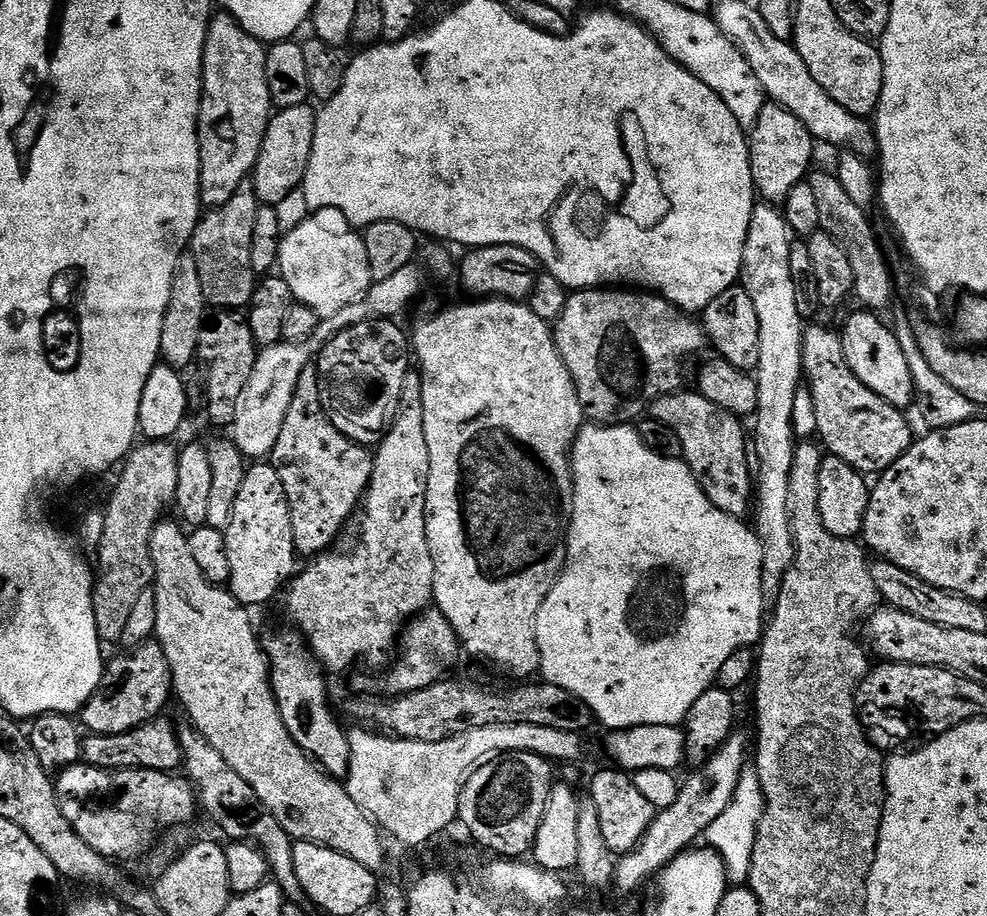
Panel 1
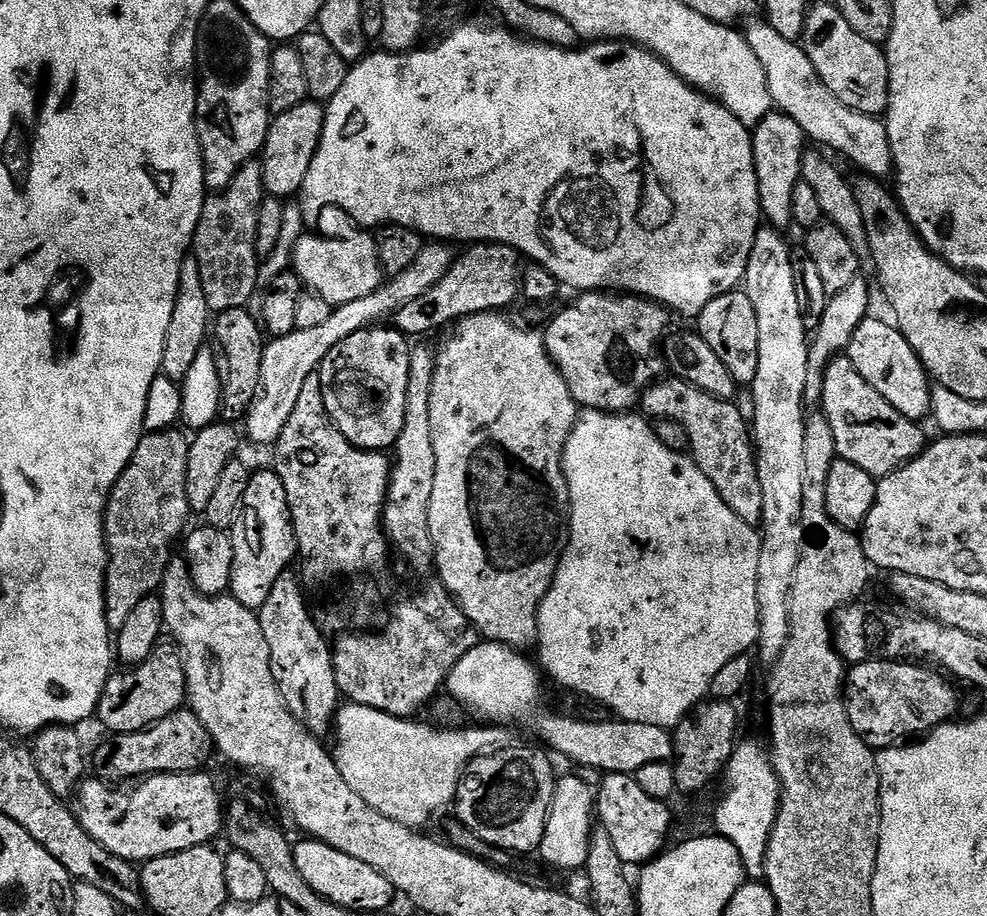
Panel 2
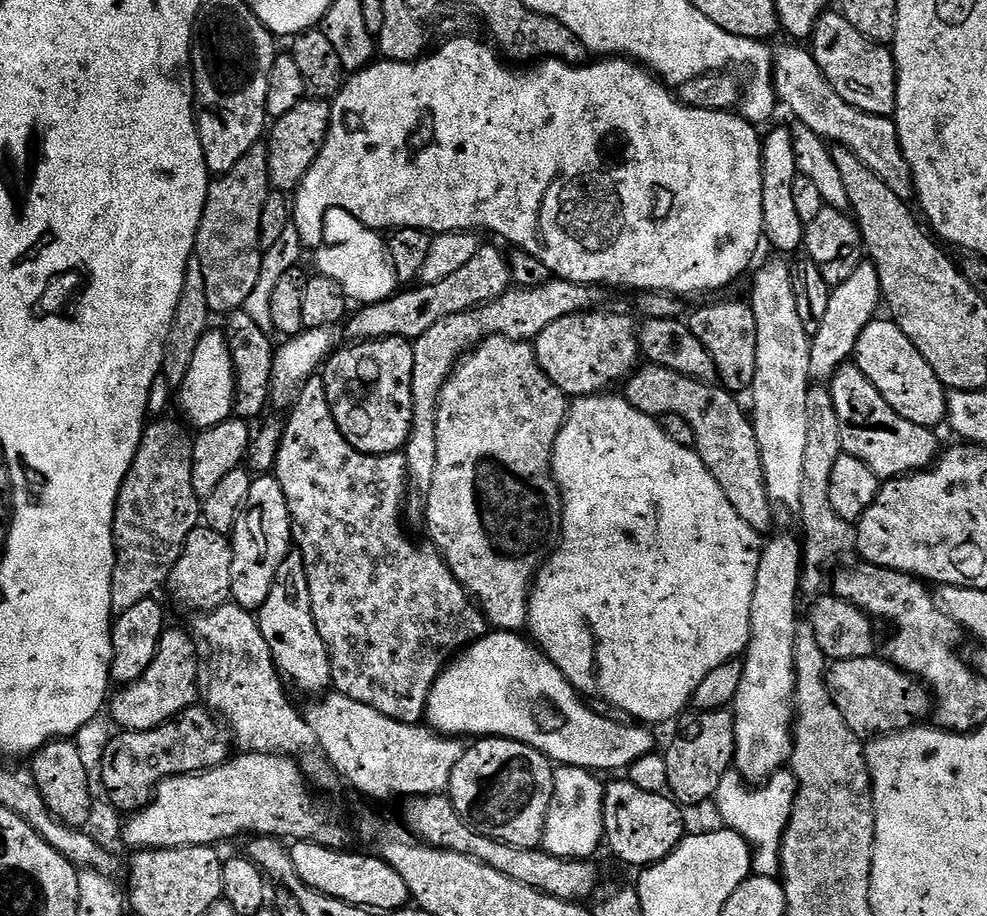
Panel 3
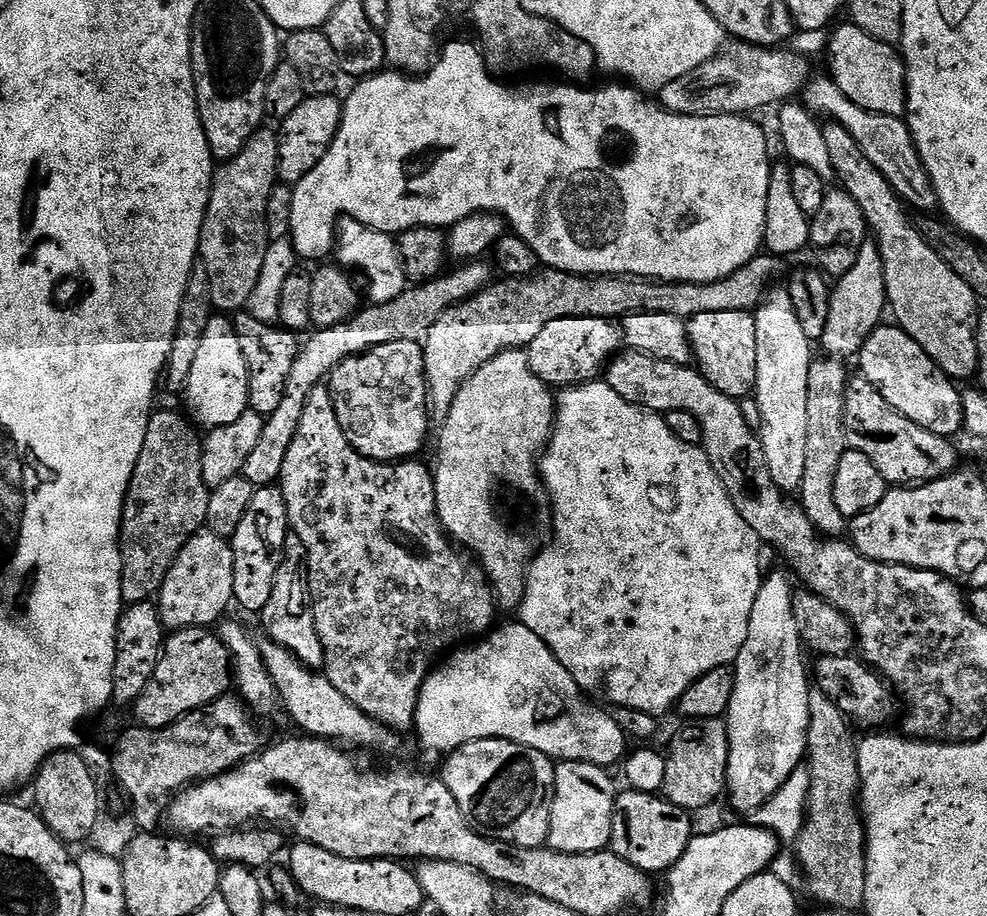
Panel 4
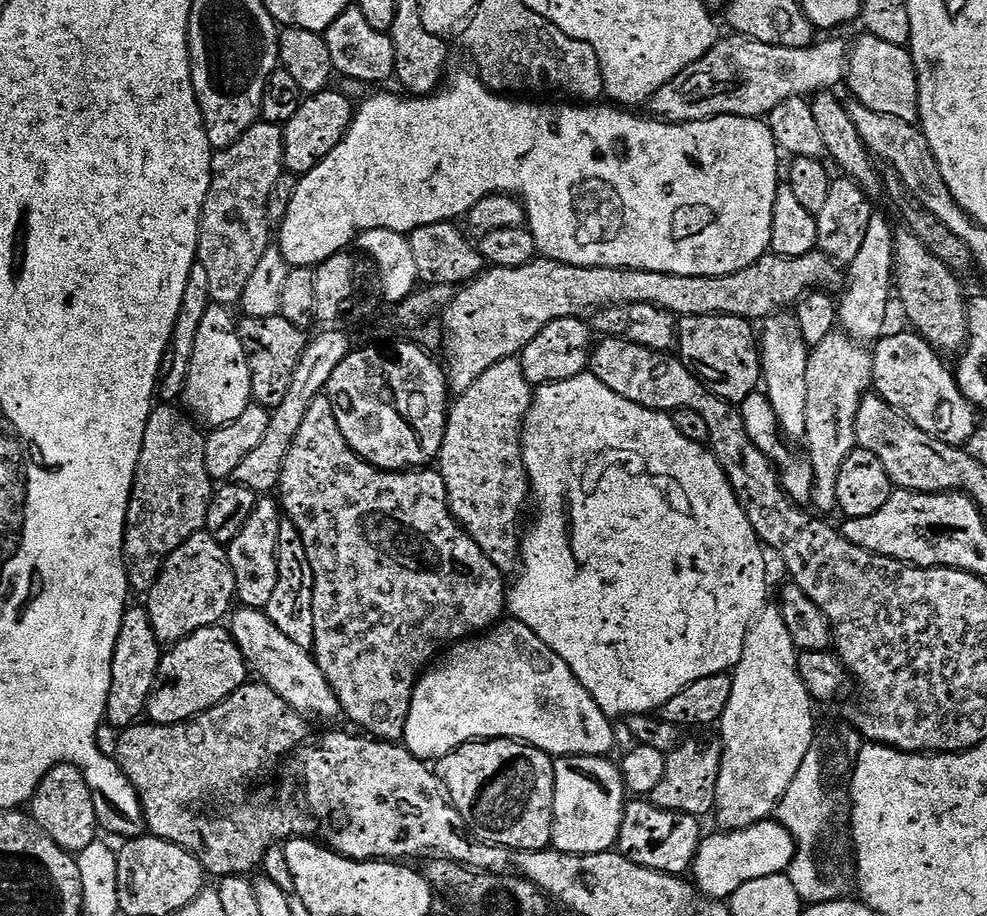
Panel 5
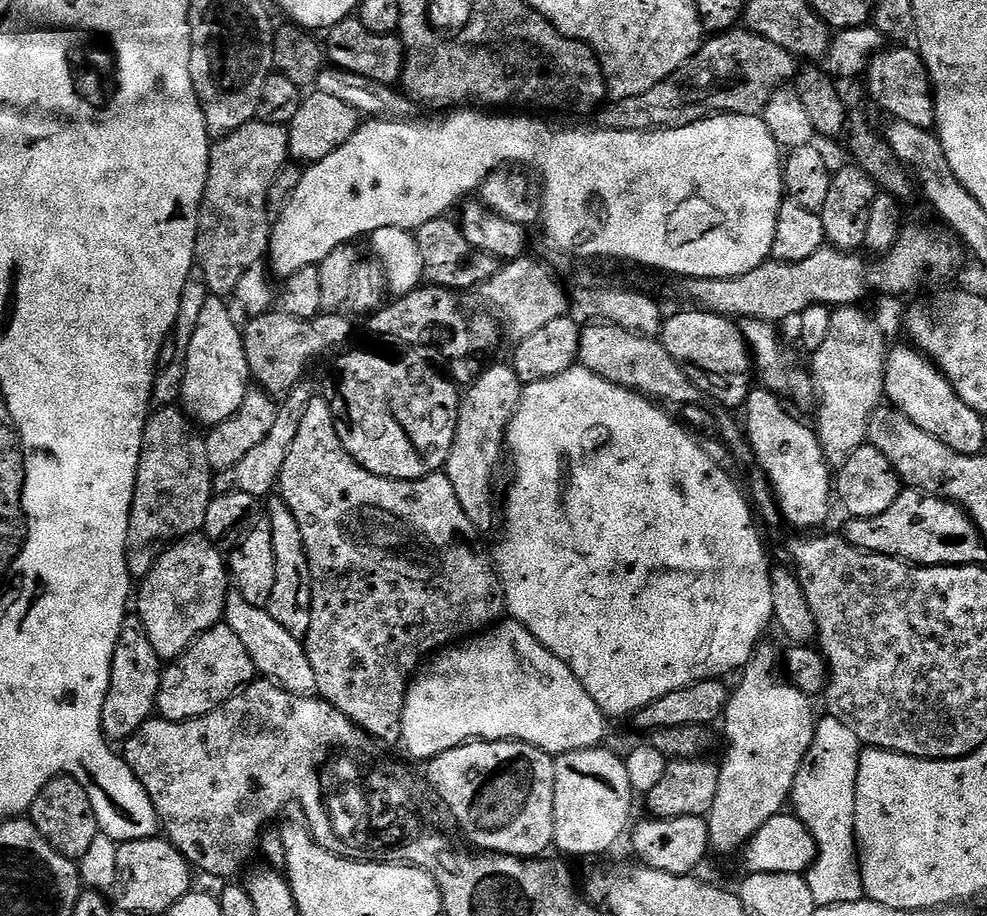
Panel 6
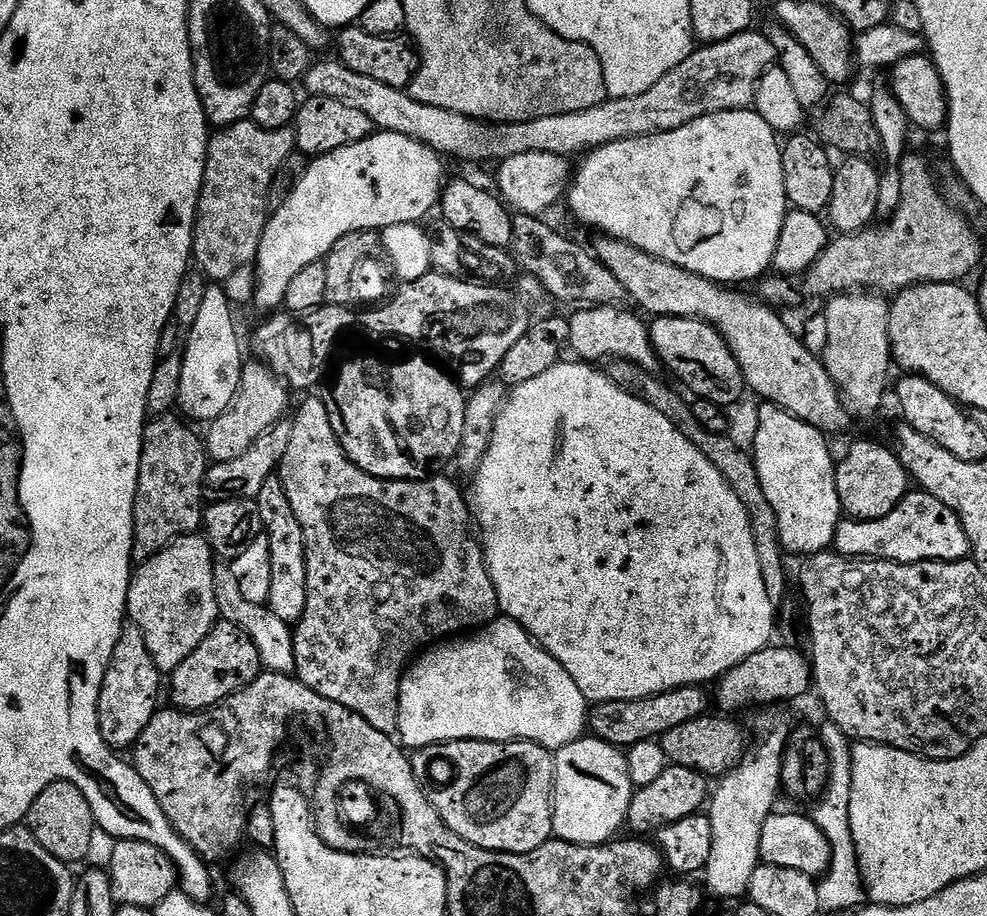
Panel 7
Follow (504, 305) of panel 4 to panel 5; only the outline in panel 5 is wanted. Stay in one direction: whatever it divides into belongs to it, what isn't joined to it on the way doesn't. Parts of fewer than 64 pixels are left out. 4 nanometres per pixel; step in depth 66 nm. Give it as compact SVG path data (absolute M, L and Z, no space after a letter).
M818 250L801 256L774 256L766 254L750 266L725 276L687 276L686 274L662 274L658 270L638 270L637 268L579 268L560 264L556 260L537 258L526 262L526 266L493 268L480 273L476 279L463 285L453 295L442 317L442 353L448 359L446 377L451 395L463 394L490 366L500 360L519 357L520 351L550 322L558 318L588 318L601 308L613 308L623 304L653 304L671 312L677 318L686 316L737 316L749 322L763 322L777 310L795 305L809 290L839 289L842 272L827 256Z

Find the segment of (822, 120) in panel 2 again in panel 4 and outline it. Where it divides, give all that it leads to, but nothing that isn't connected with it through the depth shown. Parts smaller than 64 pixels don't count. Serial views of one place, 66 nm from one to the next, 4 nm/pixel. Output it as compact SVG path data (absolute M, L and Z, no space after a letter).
M827 75L809 79L802 89L802 103L813 116L817 118L827 118L829 121L841 124L850 132L854 142L862 146L862 154L878 166L878 170L890 182L890 186L904 201L909 209L921 208L924 214L928 214L931 208L937 207L934 186L924 169L922 158L916 149L914 138L910 134L907 123L898 116L883 116L862 110Z

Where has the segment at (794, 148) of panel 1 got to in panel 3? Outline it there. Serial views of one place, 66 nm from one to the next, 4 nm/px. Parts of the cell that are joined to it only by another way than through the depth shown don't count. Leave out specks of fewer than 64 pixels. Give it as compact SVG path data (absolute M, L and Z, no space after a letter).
M787 127L776 128L762 140L762 222L763 239L777 248L777 253L800 252L804 246L804 223L798 218L794 203L794 182L797 178L794 138Z

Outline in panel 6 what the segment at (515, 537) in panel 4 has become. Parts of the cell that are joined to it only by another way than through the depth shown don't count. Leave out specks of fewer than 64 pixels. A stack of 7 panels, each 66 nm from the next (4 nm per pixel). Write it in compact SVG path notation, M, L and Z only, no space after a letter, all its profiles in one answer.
M507 363L496 364L493 368L485 367L471 384L467 385L460 401L458 414L458 430L454 434L454 446L450 446L450 458L446 465L446 475L450 478L450 486L454 486L454 494L458 494L458 502L462 502L462 510L466 510L466 518L481 533L488 532L492 523L498 520L498 500L492 497L492 483L496 480L496 471L500 468L500 459L506 456L506 437L508 423L520 405L522 385L518 374Z

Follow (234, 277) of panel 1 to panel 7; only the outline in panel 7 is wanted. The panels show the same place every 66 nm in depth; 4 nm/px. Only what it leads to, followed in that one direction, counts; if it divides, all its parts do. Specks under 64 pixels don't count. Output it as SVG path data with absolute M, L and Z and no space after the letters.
M251 118L219 129L209 139L204 185L196 204L196 229L192 231L195 267L209 281L223 282L242 270L242 266L255 261L262 234L268 225L270 186L282 162L286 162L295 151L295 127L266 130Z

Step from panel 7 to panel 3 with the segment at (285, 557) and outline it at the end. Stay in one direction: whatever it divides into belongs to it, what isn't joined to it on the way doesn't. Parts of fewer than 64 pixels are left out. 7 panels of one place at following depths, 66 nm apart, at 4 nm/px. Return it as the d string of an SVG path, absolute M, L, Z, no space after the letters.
M300 551L289 552L282 566L278 566L274 586L270 586L270 598L266 598L266 602L258 610L258 619L260 633L262 638L266 638L266 646L270 646L270 654L280 670L281 677L286 678L287 683L291 687L293 684L300 692L327 693L332 688L330 654L314 622L310 606L310 586Z

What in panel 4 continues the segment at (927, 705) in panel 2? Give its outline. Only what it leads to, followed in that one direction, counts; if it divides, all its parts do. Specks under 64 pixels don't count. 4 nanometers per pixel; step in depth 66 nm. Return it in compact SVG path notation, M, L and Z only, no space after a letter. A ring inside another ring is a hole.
M849 654L846 656L821 656L814 664L814 684L815 687L857 729L880 730L883 724L888 724L898 716L898 697L892 691L887 680L873 668L868 667L859 655ZM897 704L897 712L896 712ZM856 724L857 725L856 725Z

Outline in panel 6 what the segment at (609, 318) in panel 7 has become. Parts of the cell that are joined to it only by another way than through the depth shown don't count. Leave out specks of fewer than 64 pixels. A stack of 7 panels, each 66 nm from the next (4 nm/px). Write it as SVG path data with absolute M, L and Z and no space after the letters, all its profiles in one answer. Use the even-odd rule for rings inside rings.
M589 323L580 329L579 367L598 374L606 382L616 384L619 388L629 388L641 396L665 405L699 404L702 394L686 378L682 366L666 354L663 343L651 336L639 336L636 332L628 332L617 324ZM660 400L665 400L660 401ZM668 403L668 404L667 404Z

